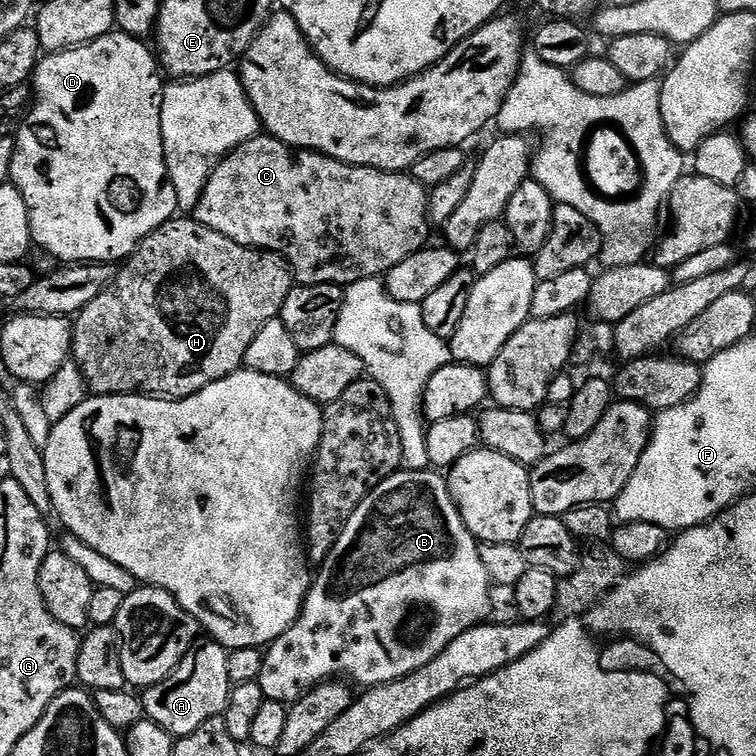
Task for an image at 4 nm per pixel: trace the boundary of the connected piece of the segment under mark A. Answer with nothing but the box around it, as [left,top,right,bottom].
[143,638,234,738]

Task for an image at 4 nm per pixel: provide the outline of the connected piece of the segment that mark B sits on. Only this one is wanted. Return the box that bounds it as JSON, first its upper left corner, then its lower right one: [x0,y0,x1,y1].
[258,470,490,706]

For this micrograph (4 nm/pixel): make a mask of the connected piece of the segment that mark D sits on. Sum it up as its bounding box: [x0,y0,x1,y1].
[10,30,177,265]

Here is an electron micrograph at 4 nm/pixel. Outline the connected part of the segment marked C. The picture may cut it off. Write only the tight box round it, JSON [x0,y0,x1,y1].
[194,134,429,286]

